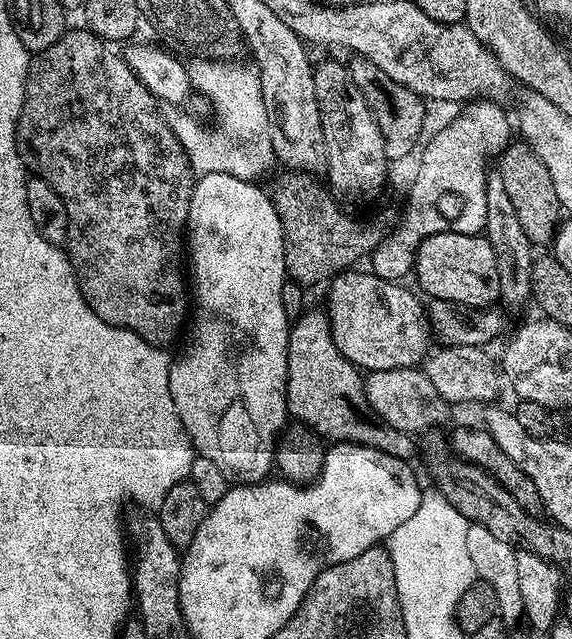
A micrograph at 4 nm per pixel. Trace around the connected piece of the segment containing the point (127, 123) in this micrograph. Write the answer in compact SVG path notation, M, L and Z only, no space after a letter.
M70 28L55 43L51 43L51 47L47 47L42 53L36 54L29 62L29 74L25 80L25 102L21 108L21 114L17 116L17 150L21 156L21 160L25 163L25 168L30 174L43 178L47 183L51 183L51 187L55 187L55 195L59 195L59 199L63 199L63 207L67 207L67 215L69 216L69 226L67 227L67 259L73 265L73 274L77 276L77 282L81 288L81 293L85 296L85 302L92 307L95 315L99 315L99 319L103 319L108 325L115 325L123 329L129 329L132 333L138 333L148 345L158 347L169 347L169 344L182 333L187 325L187 310L190 308L191 301L187 296L187 261L183 256L183 238L187 233L189 223L189 208L191 207L191 195L193 194L193 182L195 180L194 169L189 162L188 155L185 154L183 146L180 145L179 139L173 134L172 127L168 120L161 118L159 102L154 97L153 92L148 89L133 73L133 68L125 62L124 56L120 52L116 53L116 48L110 47L100 37L96 37L90 33L88 28L81 29Z

